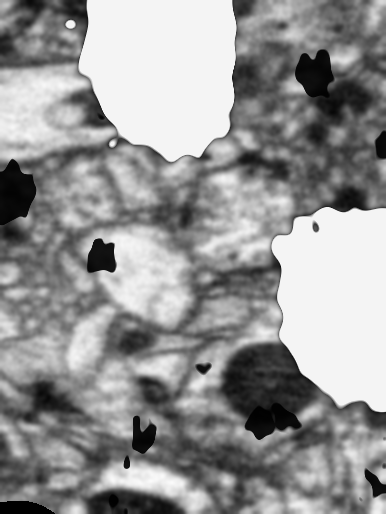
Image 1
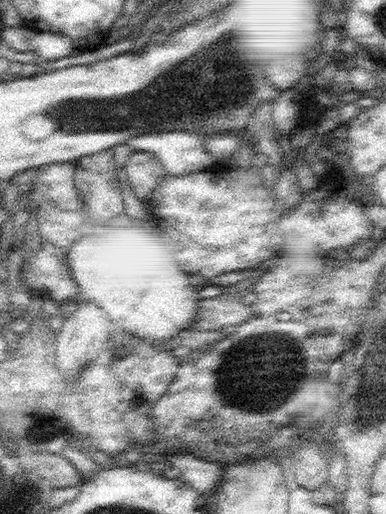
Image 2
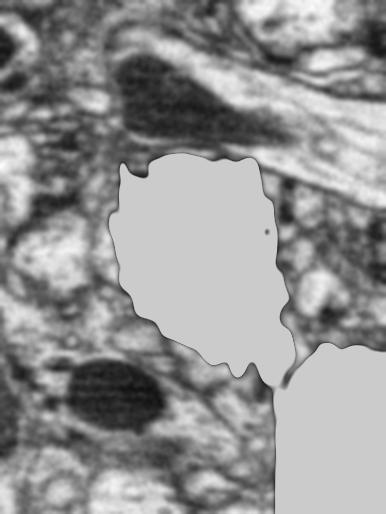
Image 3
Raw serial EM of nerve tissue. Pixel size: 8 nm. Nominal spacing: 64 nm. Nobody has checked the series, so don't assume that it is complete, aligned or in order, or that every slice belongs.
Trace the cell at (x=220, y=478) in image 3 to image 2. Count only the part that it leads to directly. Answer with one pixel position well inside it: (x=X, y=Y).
(x=204, y=476)

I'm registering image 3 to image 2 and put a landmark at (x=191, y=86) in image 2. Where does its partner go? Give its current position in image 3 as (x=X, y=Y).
(x=184, y=107)

